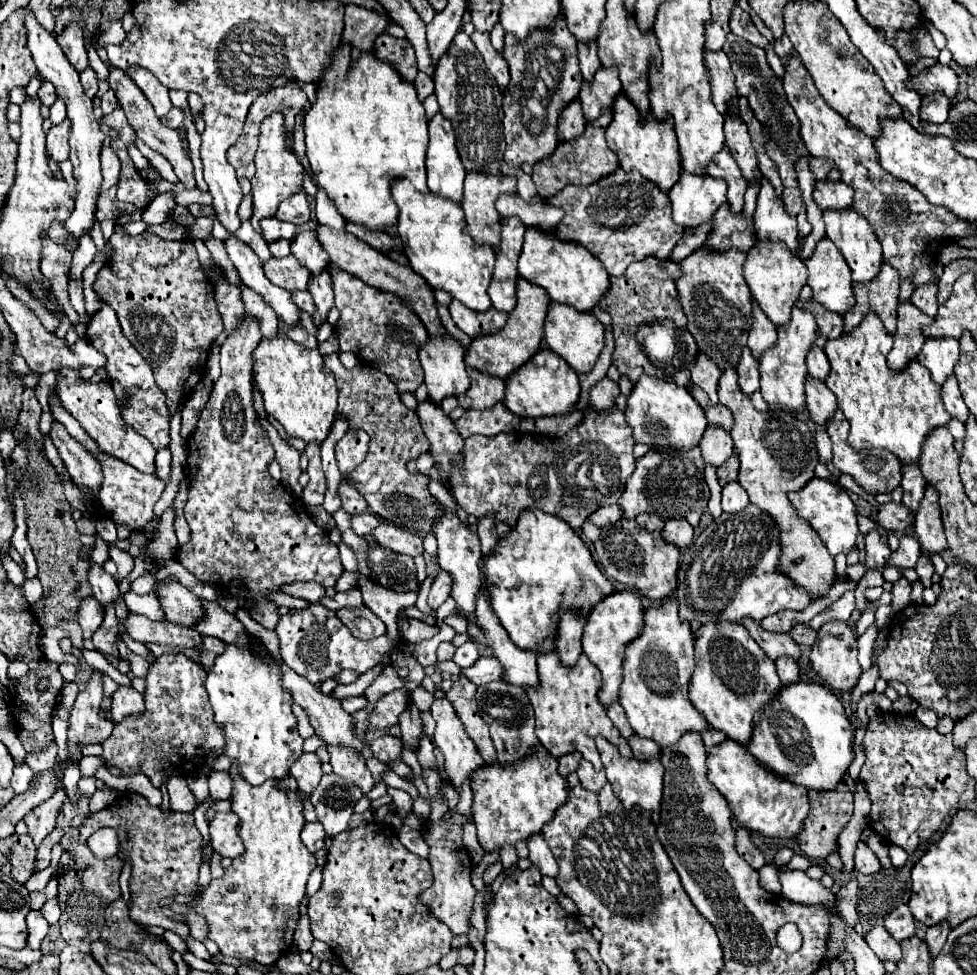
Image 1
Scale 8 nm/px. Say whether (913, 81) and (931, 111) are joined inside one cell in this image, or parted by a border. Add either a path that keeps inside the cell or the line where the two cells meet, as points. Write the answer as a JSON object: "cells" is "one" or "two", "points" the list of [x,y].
{"cells":"two","points":[[923,97],[932,95],[934,94],[934,92],[937,91],[942,91],[946,96],[948,96],[949,99],[952,100]]}

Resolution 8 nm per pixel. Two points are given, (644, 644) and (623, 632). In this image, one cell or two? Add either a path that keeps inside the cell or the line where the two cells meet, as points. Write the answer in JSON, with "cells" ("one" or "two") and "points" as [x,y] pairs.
{"cells":"two","points":[[619,700],[619,689],[623,678],[622,664],[624,652],[627,645],[642,632],[642,626],[644,625],[643,615],[646,606]]}

